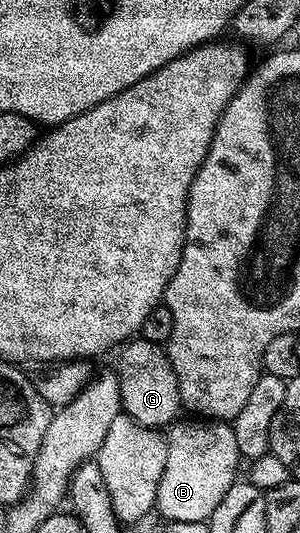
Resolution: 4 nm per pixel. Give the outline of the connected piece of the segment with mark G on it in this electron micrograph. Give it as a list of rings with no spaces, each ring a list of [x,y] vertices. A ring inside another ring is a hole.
[[[137,336],[124,343],[121,352],[119,377],[124,413],[130,414],[139,424],[154,428],[165,428],[178,421],[180,414],[177,413],[182,413],[183,407],[179,396],[179,384],[169,363],[166,347]]]

